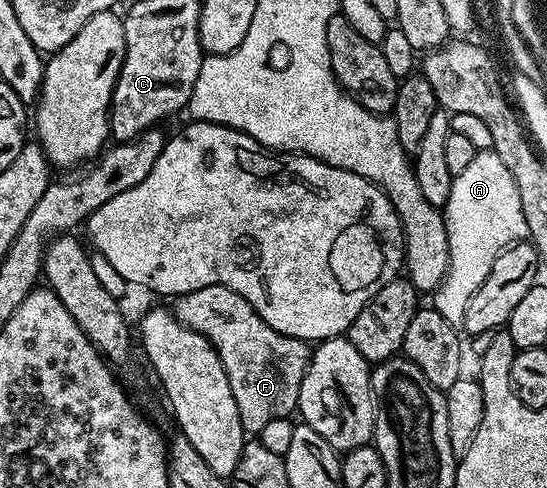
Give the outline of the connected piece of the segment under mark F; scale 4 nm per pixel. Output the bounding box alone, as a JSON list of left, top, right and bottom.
[173,285,312,435]

